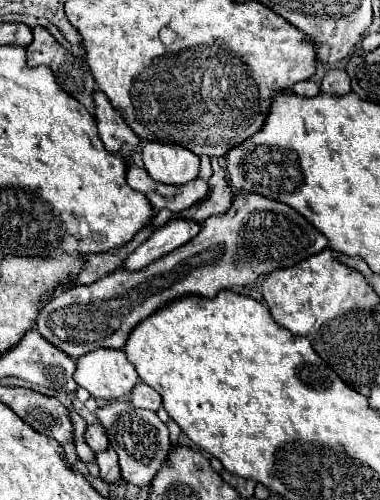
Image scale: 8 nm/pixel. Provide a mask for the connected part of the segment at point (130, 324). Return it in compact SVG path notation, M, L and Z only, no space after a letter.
M239 192L229 212L207 218L197 238L165 254L165 258L159 258L157 262L149 264L147 270L133 272L133 270L119 268L103 276L101 280L93 282L91 286L79 286L53 296L51 302L47 302L41 314L37 316L37 330L47 342L63 350L73 360L97 348L123 348L129 332L139 322L143 322L145 318L149 318L151 314L155 314L159 308L167 306L173 300L179 300L183 296L213 298L217 296L217 292L225 288L253 284L259 276L267 276L277 268L293 266L309 258L309 254L317 254L325 248L327 248L327 238L315 226L309 226L309 222L305 222L305 218L301 218L301 214L297 214L291 206L285 206L283 202L273 202L271 198L265 198L261 194Z

